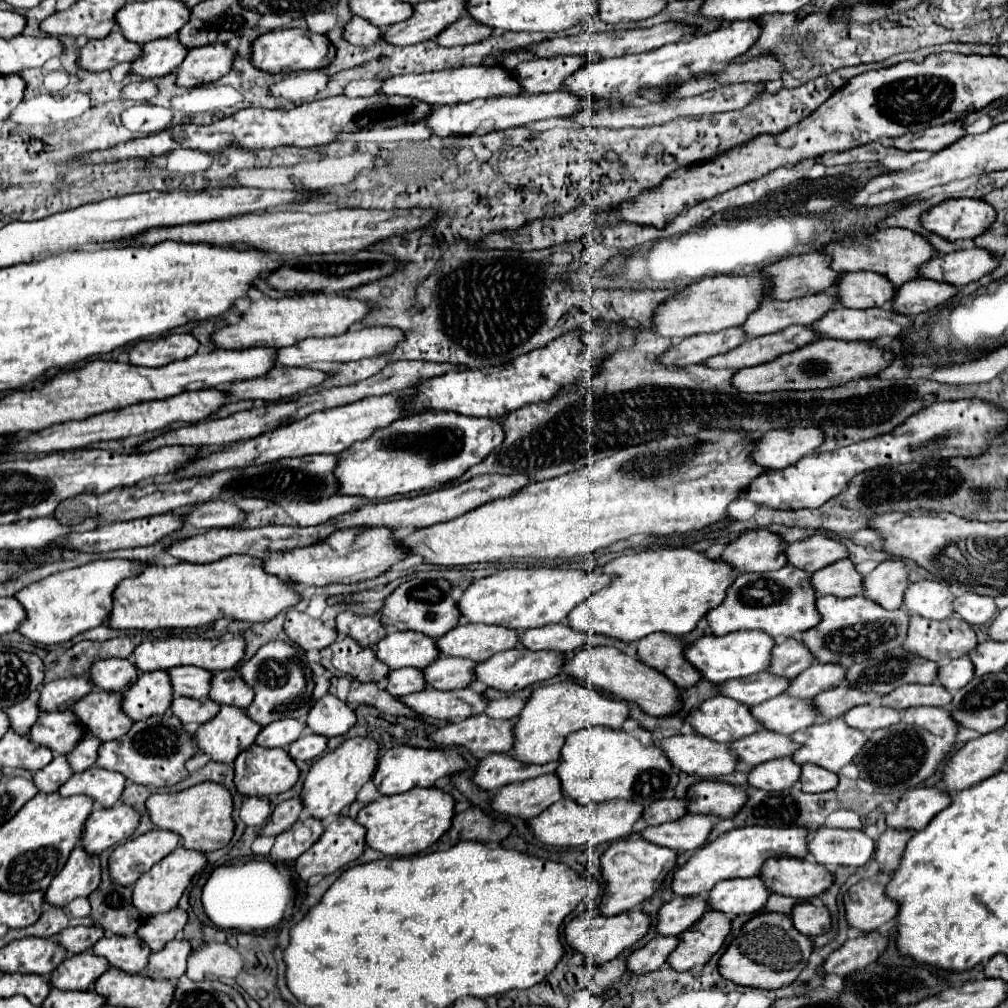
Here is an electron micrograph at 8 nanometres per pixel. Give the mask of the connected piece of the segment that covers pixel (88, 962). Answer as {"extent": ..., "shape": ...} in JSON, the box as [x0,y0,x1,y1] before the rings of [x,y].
{"extent":[50,951,108,991],"shape":[[[84,951],[80,955],[72,955],[70,959],[64,959],[50,975],[50,983],[56,989],[84,991],[90,989],[92,983],[96,983],[96,979],[106,969],[108,969],[108,961],[104,957]]]}

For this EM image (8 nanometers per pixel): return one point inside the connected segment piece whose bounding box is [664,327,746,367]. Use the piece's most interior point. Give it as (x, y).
(695, 349)

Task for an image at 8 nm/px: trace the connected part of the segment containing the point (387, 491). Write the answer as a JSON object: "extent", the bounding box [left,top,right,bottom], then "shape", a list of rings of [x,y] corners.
{"extent":[334,413,504,499],"shape":[[[424,413],[410,415],[408,419],[400,419],[400,423],[392,423],[392,427],[382,427],[376,435],[356,443],[344,451],[344,455],[336,455],[338,463],[334,467],[334,477],[338,483],[340,495],[358,495],[366,499],[388,499],[392,495],[406,495],[410,491],[432,491],[446,483],[452,483],[460,477],[468,467],[480,463],[492,449],[496,449],[504,439],[504,431],[498,419],[488,417],[466,417],[460,413]]]}

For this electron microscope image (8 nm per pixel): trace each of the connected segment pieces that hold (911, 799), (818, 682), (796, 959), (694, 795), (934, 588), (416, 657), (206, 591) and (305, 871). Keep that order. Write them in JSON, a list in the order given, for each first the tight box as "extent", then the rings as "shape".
[{"extent":[886,787,952,831],"shape":[[[914,787],[914,789],[908,789],[908,791],[902,793],[902,799],[900,799],[896,811],[886,815],[886,823],[892,829],[914,829],[914,831],[920,831],[920,829],[924,829],[930,823],[930,819],[938,811],[942,811],[944,807],[950,807],[950,803],[952,803],[952,795],[948,795],[948,791],[940,791],[940,787]]]},{"extent":[788,663,846,699],"shape":[[[816,663],[814,667],[808,667],[802,675],[792,679],[788,695],[800,697],[800,699],[812,699],[824,691],[830,691],[838,687],[844,681],[846,667],[836,667],[836,663]]]},{"extent":[720,913,814,989],"shape":[[[762,913],[750,919],[738,935],[734,935],[730,947],[720,957],[720,975],[728,981],[748,987],[780,989],[792,985],[800,971],[808,965],[808,957],[814,951],[810,937],[794,929],[792,919],[780,913]]]},{"extent":[688,779,748,819],"shape":[[[704,779],[690,787],[688,801],[690,813],[720,815],[722,819],[726,819],[736,815],[736,811],[740,811],[744,801],[748,801],[748,793],[726,781]]]},{"extent":[904,581,954,619],"shape":[[[918,581],[912,583],[904,593],[904,607],[926,619],[948,619],[954,615],[952,601],[954,593],[940,581]]]},{"extent":[376,631,440,669],"shape":[[[392,631],[376,645],[376,655],[392,669],[424,669],[440,657],[440,651],[436,651],[436,639],[428,635],[420,635],[418,631]]]},{"extent":[106,555,300,631],"shape":[[[228,555],[208,565],[146,565],[140,575],[122,579],[116,587],[112,595],[114,607],[106,619],[110,629],[152,631],[164,627],[202,627],[228,615],[240,621],[260,623],[300,601],[298,593],[290,591],[290,583],[264,573],[262,559],[246,555]]]},{"extent":[298,815,366,881],"shape":[[[338,815],[326,829],[326,833],[322,833],[322,837],[306,851],[298,857],[298,875],[300,879],[308,881],[312,875],[330,875],[338,869],[342,869],[344,865],[356,861],[362,851],[366,847],[366,827],[360,825],[356,819]]]}]

